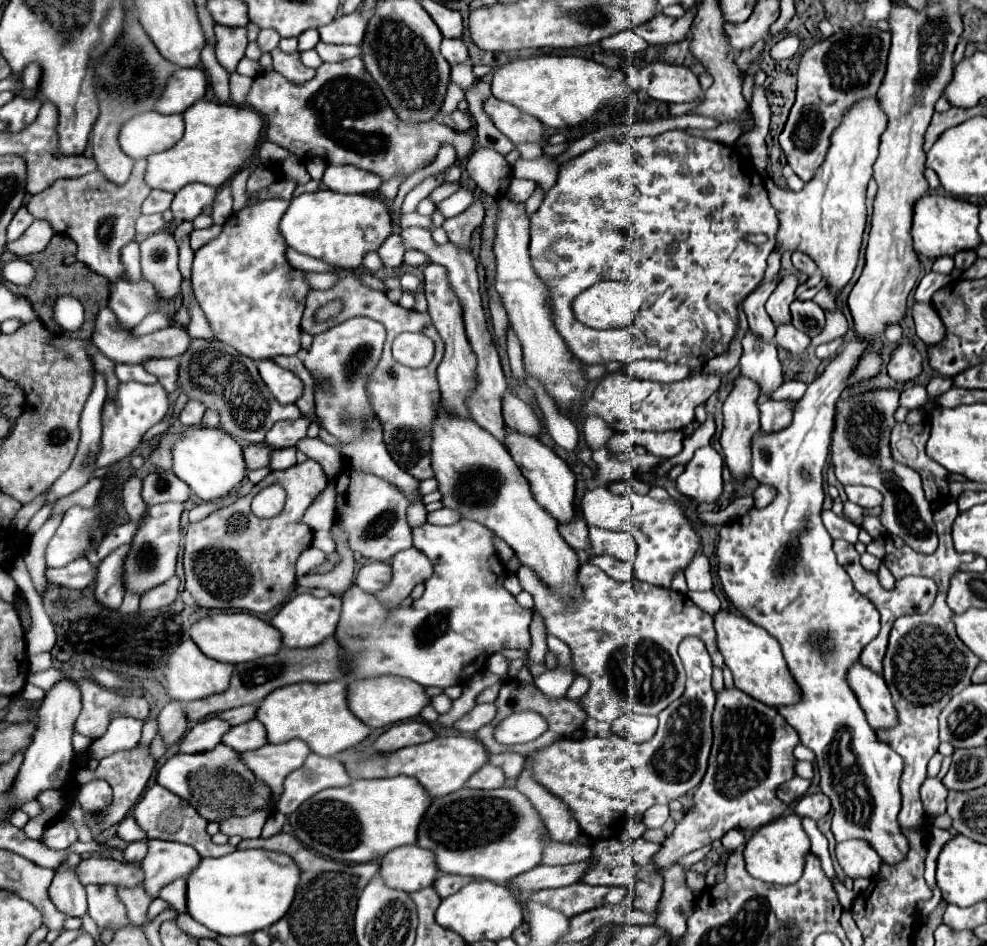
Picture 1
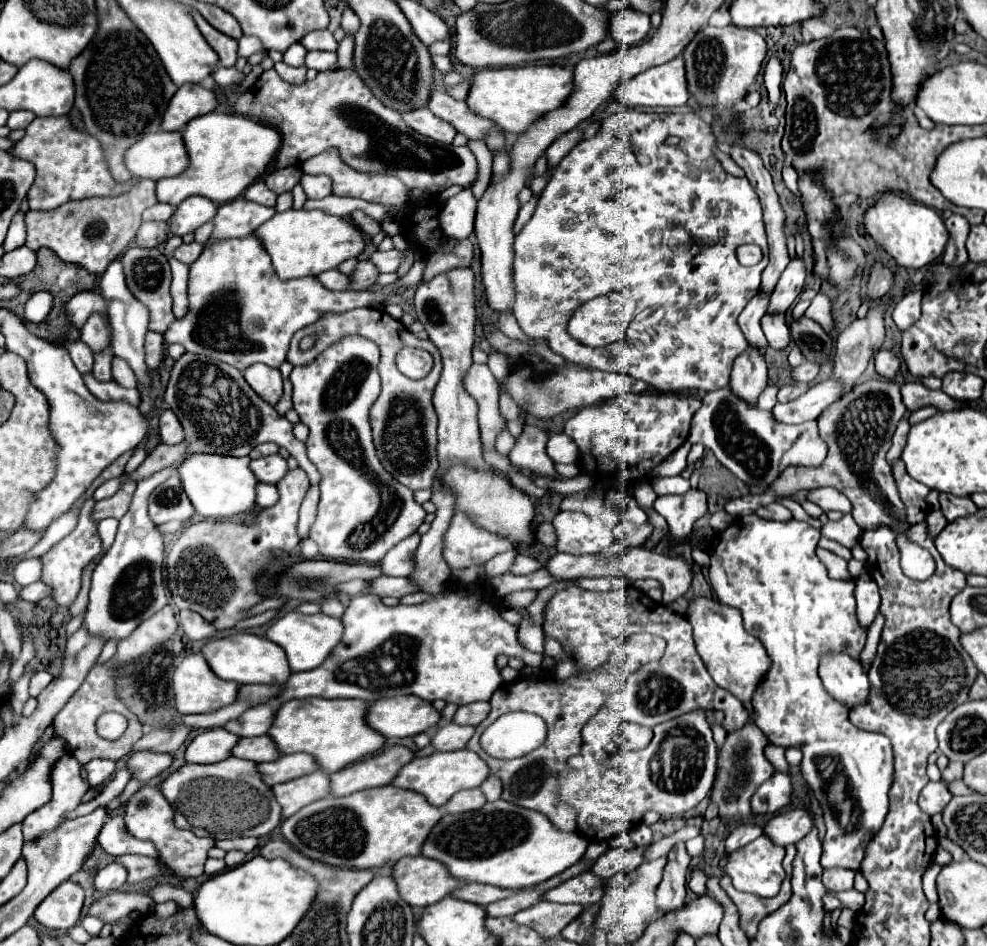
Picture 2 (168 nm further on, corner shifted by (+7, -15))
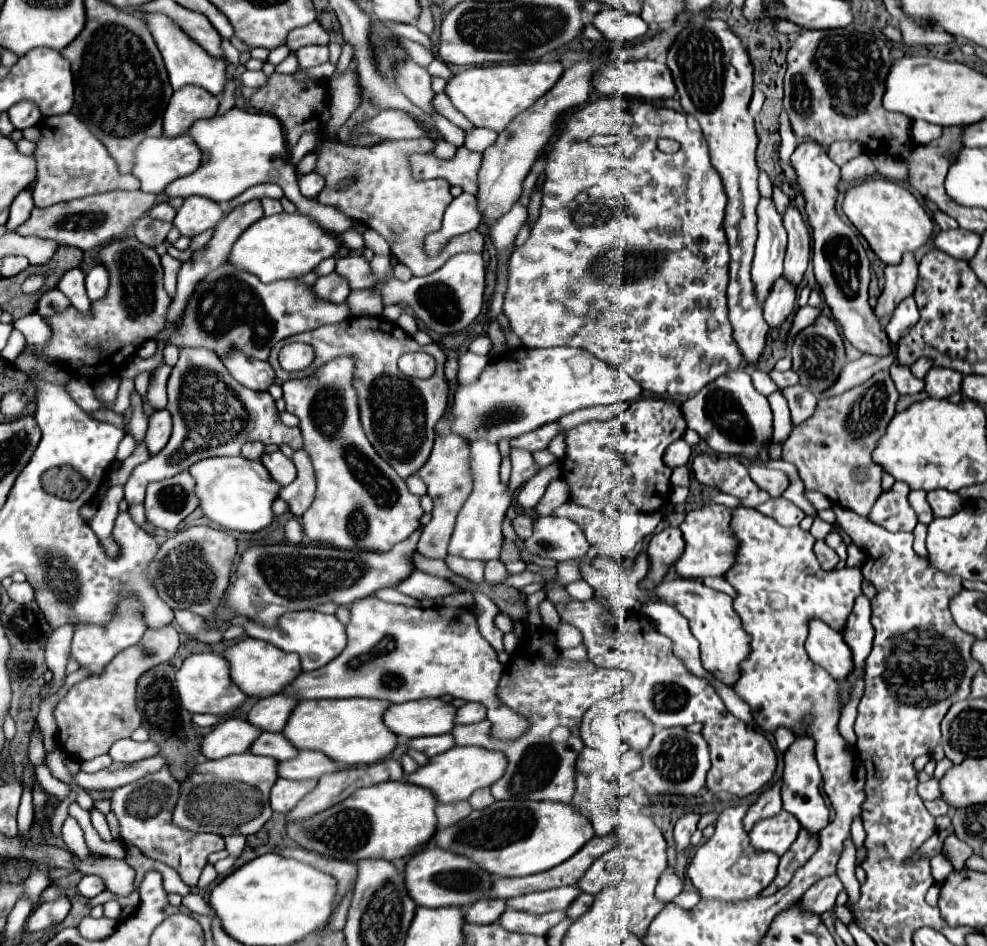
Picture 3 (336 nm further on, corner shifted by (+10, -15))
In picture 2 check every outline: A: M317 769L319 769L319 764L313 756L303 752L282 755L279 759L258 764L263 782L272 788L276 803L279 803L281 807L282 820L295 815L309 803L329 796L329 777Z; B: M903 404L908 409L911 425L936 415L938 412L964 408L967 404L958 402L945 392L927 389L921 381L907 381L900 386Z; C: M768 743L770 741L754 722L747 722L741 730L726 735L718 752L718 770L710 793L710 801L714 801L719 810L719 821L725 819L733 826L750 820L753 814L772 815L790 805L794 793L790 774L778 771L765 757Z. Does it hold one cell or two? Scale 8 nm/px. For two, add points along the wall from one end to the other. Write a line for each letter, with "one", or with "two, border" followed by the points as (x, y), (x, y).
A: two, border (316, 771), (302, 774), (285, 782), (279, 782), (271, 787)
B: two, border (940, 411), (930, 404), (908, 413)
C: two, border (774, 768), (772, 774), (756, 789), (749, 799), (752, 814)

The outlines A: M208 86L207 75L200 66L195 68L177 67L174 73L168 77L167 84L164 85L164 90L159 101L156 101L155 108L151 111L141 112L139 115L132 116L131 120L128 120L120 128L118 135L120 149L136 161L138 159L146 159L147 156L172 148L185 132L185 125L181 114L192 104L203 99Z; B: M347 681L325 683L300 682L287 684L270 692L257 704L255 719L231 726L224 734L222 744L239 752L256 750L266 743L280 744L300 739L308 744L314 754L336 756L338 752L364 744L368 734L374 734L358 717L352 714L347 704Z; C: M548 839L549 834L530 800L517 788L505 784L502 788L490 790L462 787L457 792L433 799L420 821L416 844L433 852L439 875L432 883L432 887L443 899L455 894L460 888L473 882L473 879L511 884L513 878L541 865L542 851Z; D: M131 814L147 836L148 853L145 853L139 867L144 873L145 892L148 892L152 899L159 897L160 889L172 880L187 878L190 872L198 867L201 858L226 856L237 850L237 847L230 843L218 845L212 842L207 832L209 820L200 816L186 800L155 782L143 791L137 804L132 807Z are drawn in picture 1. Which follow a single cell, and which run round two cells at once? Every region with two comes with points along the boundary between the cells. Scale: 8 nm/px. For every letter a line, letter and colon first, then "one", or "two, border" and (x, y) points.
A: two, border (152, 109), (165, 114), (180, 114)
B: two, border (255, 719), (263, 725), (268, 742)
C: two, border (439, 873), (468, 875), (472, 879)
D: two, border (147, 840), (157, 838), (187, 843), (201, 857)

